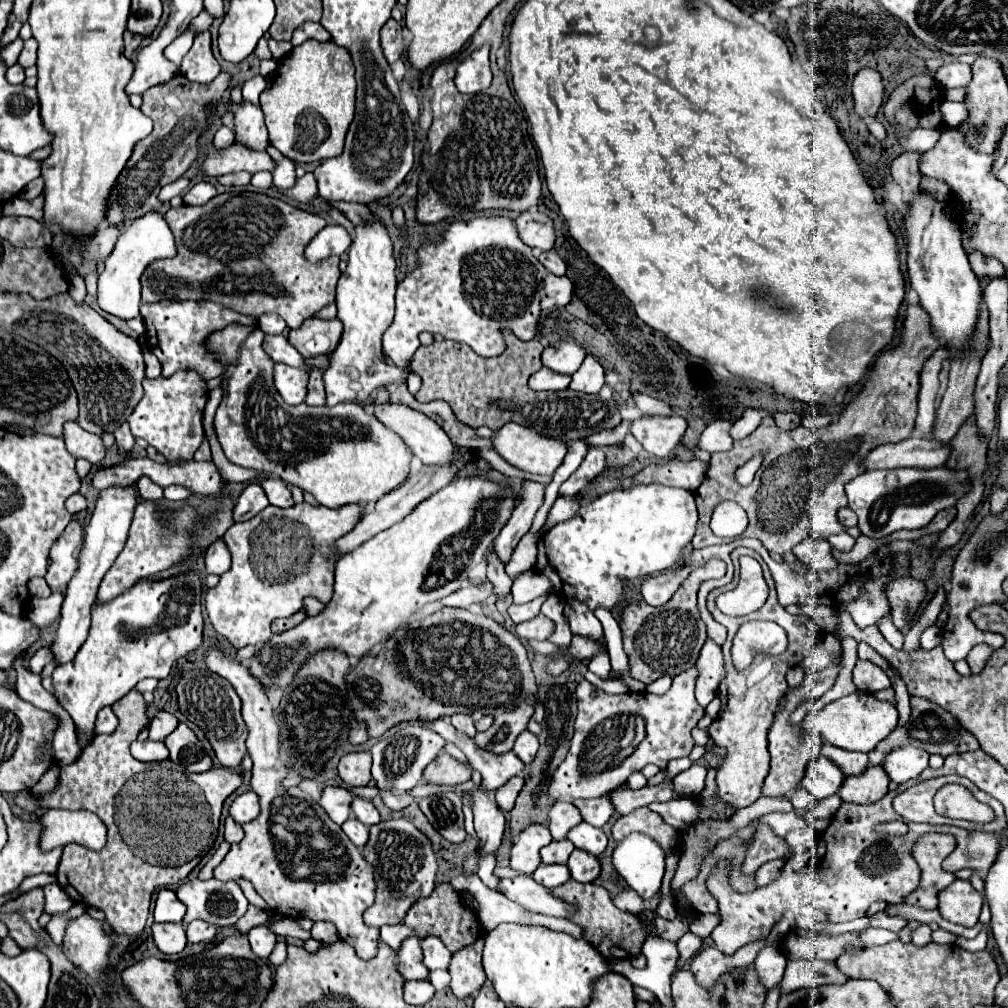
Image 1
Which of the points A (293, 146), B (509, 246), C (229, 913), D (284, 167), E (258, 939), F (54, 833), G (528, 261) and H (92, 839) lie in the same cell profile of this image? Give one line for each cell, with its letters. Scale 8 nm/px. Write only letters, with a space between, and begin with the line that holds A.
A
B G
C
D
E
F H

